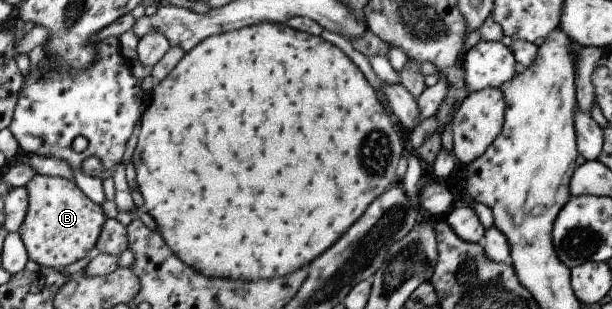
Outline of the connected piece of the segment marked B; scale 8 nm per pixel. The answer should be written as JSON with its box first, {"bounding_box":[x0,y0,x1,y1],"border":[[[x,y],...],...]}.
{"bounding_box":[19,175,105,271],"border":[[[35,175],[26,187],[29,191],[29,209],[19,233],[29,259],[42,268],[62,271],[64,267],[87,257],[93,245],[99,241],[105,222],[100,205],[92,203],[77,187],[75,180],[68,178]]]}

